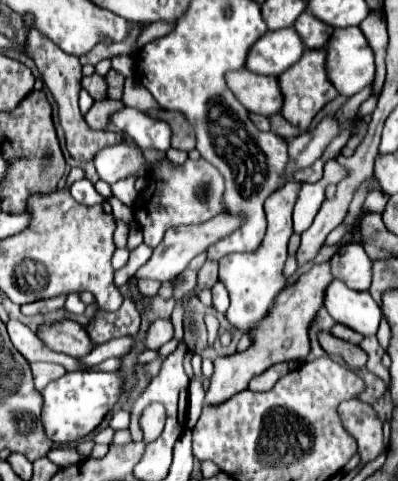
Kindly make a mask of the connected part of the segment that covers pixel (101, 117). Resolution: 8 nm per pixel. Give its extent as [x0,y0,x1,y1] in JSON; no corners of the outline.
[84,98,124,130]

